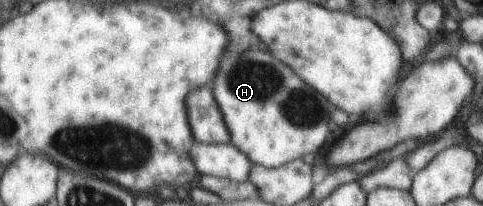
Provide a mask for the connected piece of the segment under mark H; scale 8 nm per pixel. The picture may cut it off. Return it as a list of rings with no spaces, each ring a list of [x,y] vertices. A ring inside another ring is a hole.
[[[253,38],[241,44],[235,42],[231,48],[225,46],[225,56],[214,72],[217,76],[212,80],[212,96],[217,96],[216,105],[228,128],[228,142],[253,165],[271,168],[319,150],[327,138],[327,120],[334,106],[263,50],[262,46],[253,46]]]

